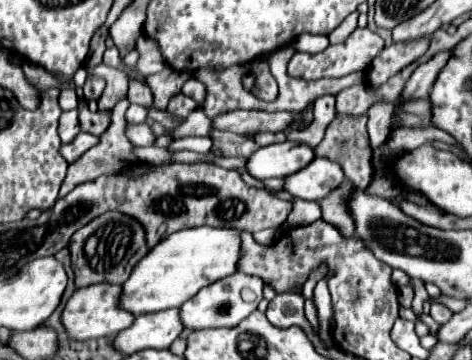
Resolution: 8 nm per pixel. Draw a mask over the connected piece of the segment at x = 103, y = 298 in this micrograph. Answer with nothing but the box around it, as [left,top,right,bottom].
[61,285,135,341]

